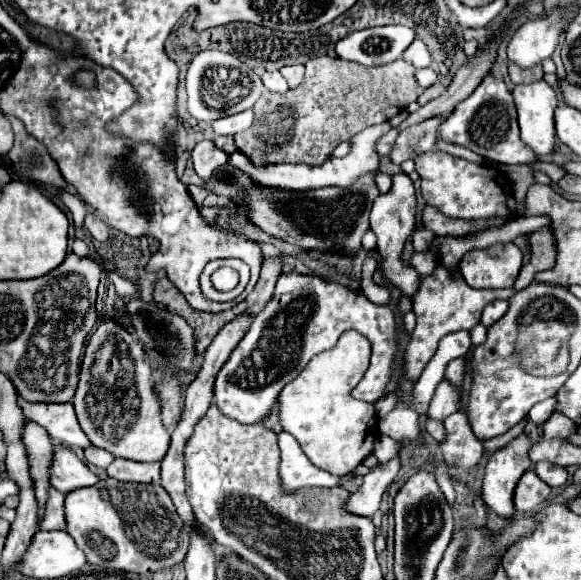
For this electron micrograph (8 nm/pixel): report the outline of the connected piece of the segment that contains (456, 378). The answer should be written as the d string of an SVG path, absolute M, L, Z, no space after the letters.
M453 359L449 365L447 365L447 371L445 371L445 379L449 379L453 385L461 385L463 381L463 359Z

